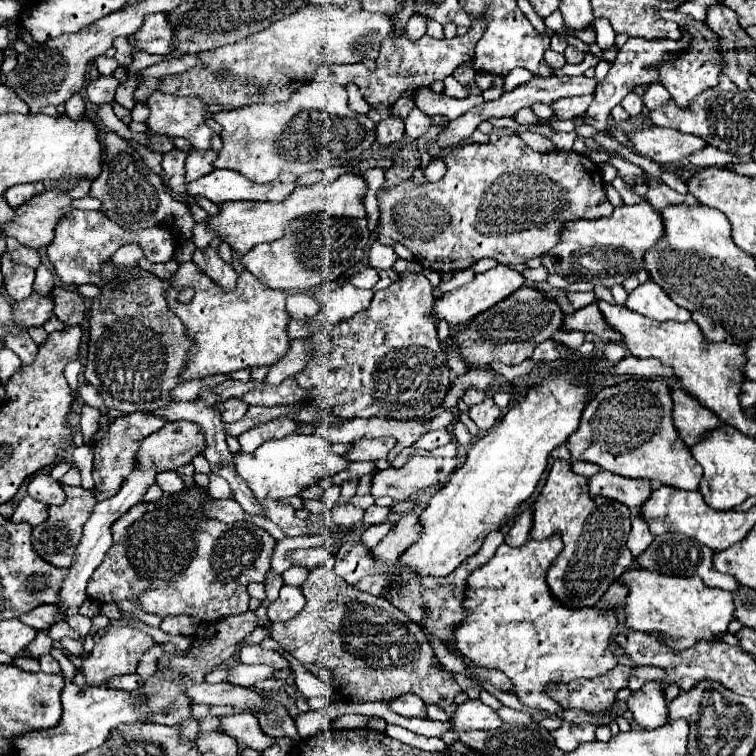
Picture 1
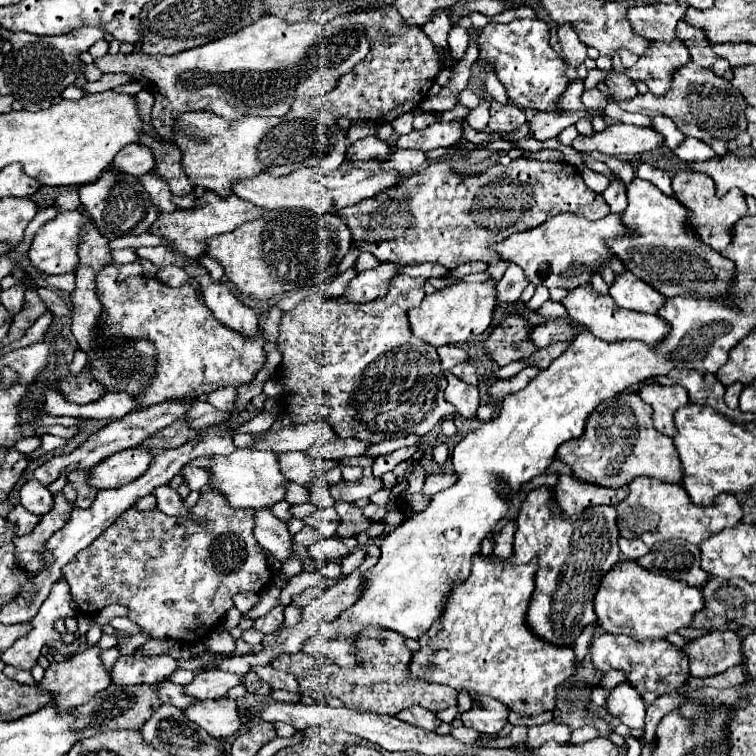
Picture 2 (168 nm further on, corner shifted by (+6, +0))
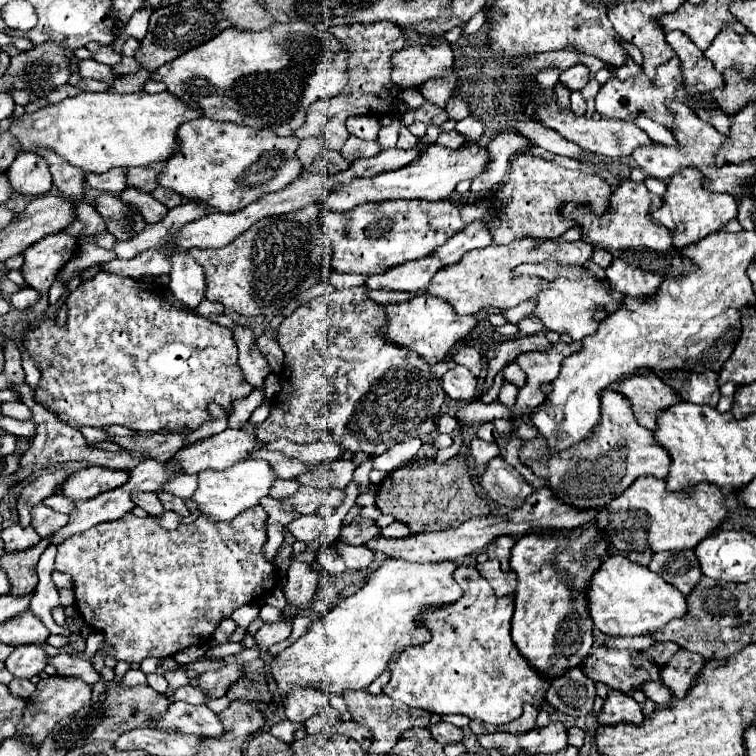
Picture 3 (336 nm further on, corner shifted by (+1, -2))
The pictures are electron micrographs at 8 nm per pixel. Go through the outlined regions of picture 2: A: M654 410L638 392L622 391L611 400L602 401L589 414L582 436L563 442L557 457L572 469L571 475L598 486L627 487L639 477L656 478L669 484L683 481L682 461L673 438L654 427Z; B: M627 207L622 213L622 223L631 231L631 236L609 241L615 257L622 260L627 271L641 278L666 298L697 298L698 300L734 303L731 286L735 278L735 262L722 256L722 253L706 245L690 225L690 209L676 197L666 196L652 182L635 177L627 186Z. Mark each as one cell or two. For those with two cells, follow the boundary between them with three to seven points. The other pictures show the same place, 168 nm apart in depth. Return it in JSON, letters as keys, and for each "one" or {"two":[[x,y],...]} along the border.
{"A":"one","B":"one"}

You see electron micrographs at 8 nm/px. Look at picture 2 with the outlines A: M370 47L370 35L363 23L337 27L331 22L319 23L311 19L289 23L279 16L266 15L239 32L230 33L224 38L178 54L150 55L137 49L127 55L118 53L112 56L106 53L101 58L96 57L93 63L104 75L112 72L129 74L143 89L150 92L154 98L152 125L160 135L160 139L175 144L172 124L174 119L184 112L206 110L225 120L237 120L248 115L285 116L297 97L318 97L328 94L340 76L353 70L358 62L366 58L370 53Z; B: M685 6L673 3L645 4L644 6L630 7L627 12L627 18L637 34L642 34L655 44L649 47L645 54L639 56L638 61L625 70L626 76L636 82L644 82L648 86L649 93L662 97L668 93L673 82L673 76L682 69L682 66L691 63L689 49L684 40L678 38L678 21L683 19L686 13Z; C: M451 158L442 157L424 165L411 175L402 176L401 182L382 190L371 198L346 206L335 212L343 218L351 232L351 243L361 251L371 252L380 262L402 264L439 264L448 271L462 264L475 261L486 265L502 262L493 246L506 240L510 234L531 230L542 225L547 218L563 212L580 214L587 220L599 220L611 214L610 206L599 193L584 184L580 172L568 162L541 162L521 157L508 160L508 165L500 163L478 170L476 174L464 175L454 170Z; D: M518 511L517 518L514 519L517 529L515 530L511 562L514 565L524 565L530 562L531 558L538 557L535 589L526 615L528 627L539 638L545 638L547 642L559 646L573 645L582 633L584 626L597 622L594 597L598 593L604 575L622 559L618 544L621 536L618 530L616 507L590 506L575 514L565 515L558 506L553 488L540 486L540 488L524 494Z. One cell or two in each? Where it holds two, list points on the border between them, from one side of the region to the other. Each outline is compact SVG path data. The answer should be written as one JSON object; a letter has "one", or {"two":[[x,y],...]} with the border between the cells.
{"A":"one","B":"one","C":"one","D":"one"}

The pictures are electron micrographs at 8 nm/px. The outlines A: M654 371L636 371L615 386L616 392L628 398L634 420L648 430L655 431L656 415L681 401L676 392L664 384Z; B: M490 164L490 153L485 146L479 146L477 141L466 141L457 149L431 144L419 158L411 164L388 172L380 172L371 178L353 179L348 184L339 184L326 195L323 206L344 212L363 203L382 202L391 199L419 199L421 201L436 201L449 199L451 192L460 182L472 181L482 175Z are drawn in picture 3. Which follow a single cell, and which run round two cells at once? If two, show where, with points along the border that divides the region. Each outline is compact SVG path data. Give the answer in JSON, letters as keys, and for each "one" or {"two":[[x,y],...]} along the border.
{"A":"one","B":"one"}

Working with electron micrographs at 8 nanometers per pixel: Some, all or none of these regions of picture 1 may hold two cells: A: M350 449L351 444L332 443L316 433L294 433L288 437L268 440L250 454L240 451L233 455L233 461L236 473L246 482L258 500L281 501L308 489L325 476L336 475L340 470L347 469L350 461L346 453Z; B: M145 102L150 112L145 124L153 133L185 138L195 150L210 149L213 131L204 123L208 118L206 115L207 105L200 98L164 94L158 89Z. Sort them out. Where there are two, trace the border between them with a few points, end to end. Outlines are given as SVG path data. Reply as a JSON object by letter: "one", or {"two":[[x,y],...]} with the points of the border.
{"A":"one","B":"one"}

